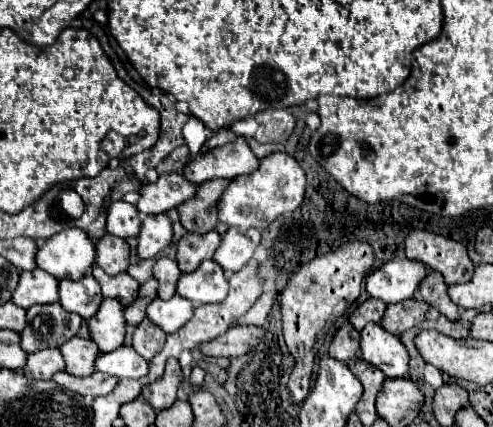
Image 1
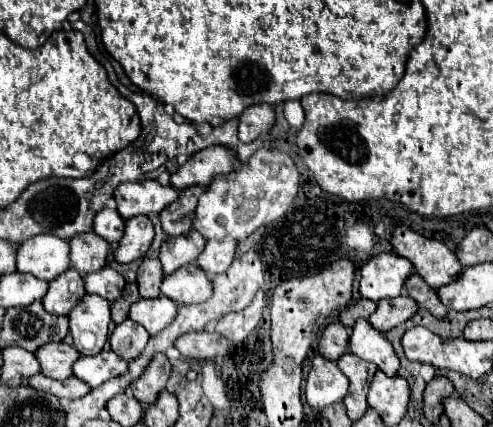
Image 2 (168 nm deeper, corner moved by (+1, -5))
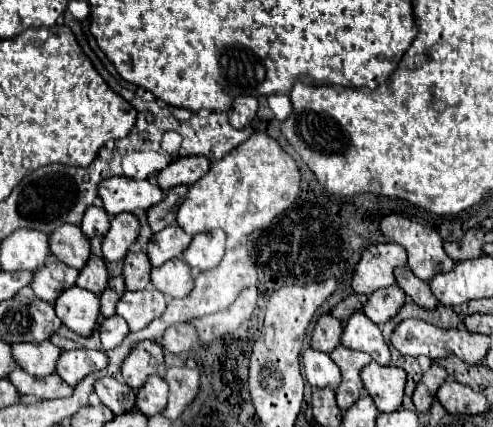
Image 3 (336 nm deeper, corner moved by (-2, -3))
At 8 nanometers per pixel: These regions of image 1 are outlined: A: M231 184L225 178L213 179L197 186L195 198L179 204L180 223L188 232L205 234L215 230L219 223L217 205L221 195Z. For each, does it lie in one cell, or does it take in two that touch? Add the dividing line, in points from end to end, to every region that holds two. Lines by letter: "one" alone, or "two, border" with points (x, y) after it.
A: one

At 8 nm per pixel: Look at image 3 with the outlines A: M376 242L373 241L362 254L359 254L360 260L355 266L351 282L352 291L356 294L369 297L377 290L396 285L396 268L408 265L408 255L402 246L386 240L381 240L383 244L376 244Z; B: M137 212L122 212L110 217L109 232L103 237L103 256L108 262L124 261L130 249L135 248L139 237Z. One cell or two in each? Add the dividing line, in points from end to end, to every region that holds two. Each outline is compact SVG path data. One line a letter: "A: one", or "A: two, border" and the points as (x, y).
A: one
B: one

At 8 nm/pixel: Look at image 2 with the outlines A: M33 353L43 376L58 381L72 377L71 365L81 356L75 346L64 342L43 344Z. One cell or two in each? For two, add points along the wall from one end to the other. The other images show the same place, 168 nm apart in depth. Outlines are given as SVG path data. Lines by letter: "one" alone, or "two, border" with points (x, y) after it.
A: one

